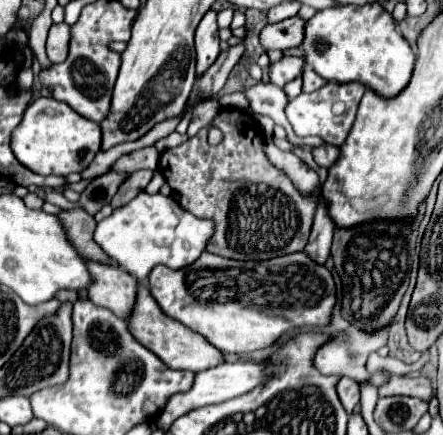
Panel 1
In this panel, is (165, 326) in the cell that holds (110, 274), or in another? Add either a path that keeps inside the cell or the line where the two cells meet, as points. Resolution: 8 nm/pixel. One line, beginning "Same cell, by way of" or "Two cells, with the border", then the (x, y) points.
Two cells, with the border (126, 320), (127, 317), (129, 317), (129, 315), (131, 314), (131, 311), (134, 310), (135, 297), (138, 297), (138, 282)

